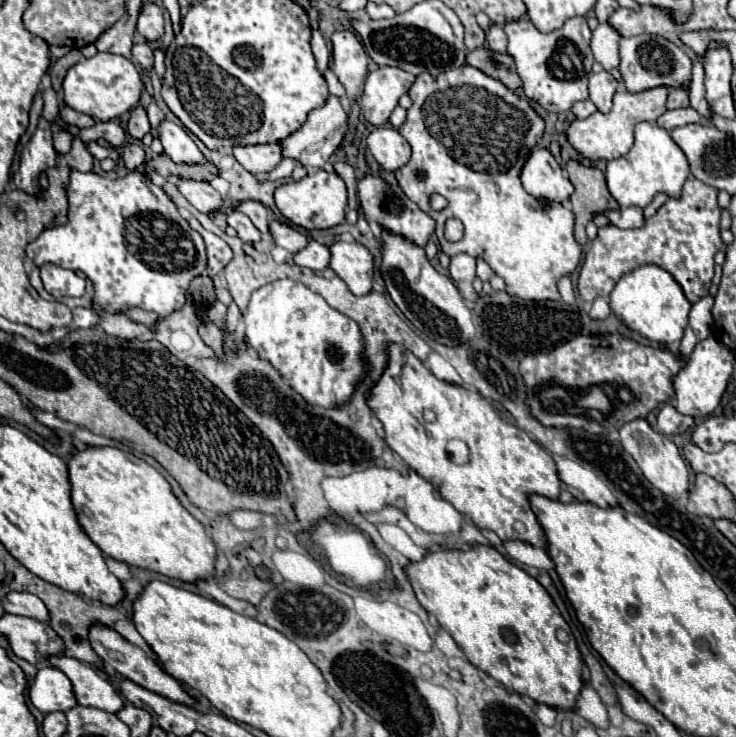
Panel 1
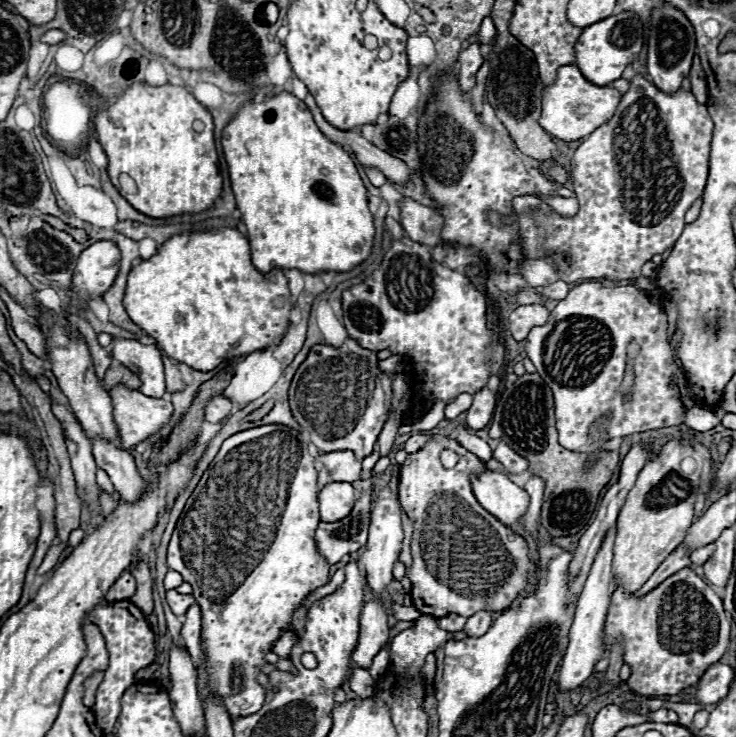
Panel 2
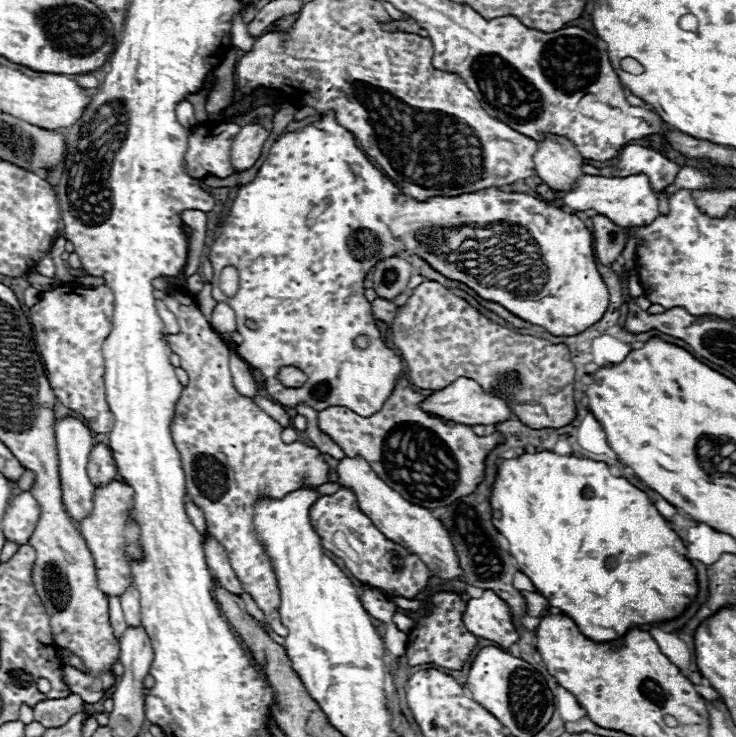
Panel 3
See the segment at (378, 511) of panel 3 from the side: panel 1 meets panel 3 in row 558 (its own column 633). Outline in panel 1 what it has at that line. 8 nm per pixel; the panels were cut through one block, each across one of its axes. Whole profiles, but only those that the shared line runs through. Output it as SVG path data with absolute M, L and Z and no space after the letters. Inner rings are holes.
M644 418L624 424L620 428L620 440L622 440L626 452L632 454L632 458L638 462L642 474L650 480L650 484L654 488L658 488L662 494L672 496L672 498L680 498L684 494L690 494L688 468L686 468L680 452L678 452L676 444L672 440L668 440L664 434L654 432L652 426Z

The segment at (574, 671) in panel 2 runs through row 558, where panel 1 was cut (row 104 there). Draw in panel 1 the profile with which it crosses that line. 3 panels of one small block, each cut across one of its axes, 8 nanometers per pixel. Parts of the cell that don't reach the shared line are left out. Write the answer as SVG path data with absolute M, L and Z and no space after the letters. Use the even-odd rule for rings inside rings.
M600 70L600 72L592 72L590 74L590 100L596 104L596 108L600 112L608 112L612 108L612 96L618 88L618 82L612 78L610 72Z

